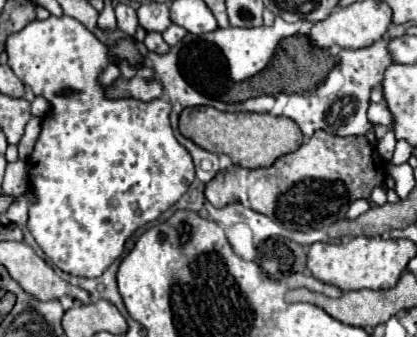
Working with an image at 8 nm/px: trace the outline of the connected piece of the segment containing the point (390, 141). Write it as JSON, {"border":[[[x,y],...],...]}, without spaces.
{"border":[[[389,130],[389,132],[387,132],[387,134],[377,142],[377,146],[375,146],[375,148],[377,148],[377,152],[381,154],[381,158],[385,158],[387,162],[389,162],[389,160],[391,160],[391,156],[393,156],[395,142],[397,142],[397,140],[395,140],[395,134]]]}

